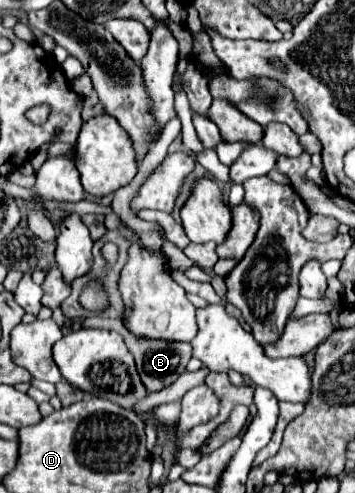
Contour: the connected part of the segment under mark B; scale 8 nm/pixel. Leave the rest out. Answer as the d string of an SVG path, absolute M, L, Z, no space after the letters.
M91 316L83 322L85 328L105 328L105 330L115 330L125 338L125 344L129 348L129 352L135 356L137 362L137 372L143 380L143 384L147 386L149 392L157 392L163 390L165 386L171 386L187 368L187 362L193 356L193 348L189 342L169 342L169 340L149 340L149 338L141 338L141 336L133 336L121 320L109 320L109 318L101 318L101 316Z

